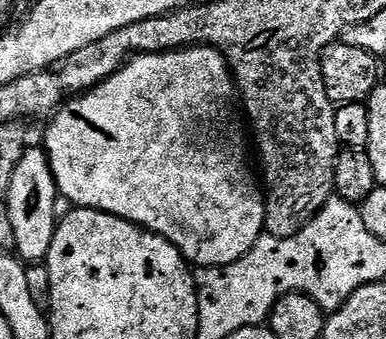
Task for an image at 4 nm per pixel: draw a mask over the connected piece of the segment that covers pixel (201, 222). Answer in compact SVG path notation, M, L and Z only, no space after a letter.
M186 47L175 51L157 51L155 53L137 53L119 67L108 79L101 81L97 87L84 94L69 98L68 102L52 116L47 124L48 132L44 135L42 146L48 154L48 164L52 167L52 176L56 182L57 192L63 198L71 201L76 207L89 207L95 211L105 211L111 215L122 217L126 221L136 223L161 235L180 250L180 254L189 264L201 267L225 267L238 261L250 249L260 236L265 234L264 229L264 197L261 184L252 176L248 163L242 152L236 148L236 139L220 127L228 119L228 110L234 103L234 80L232 72L228 70L228 63L222 52L214 47Z

